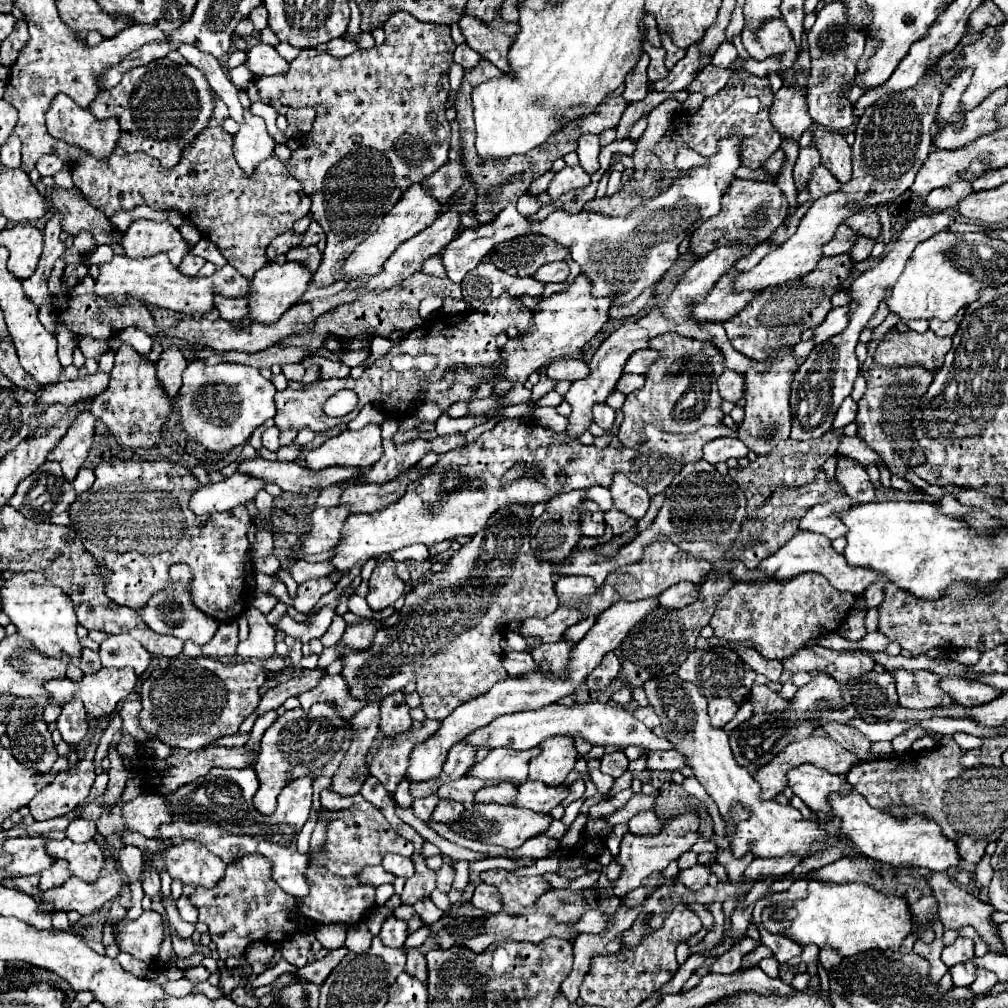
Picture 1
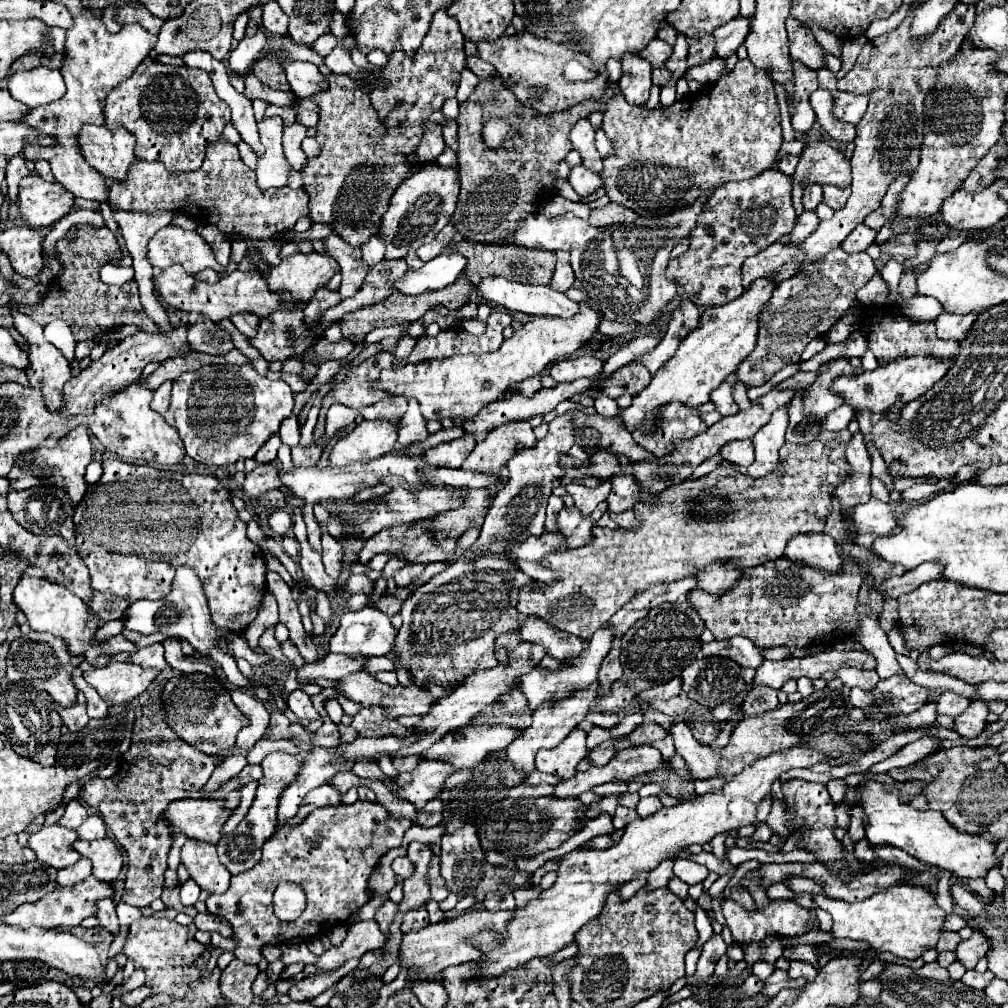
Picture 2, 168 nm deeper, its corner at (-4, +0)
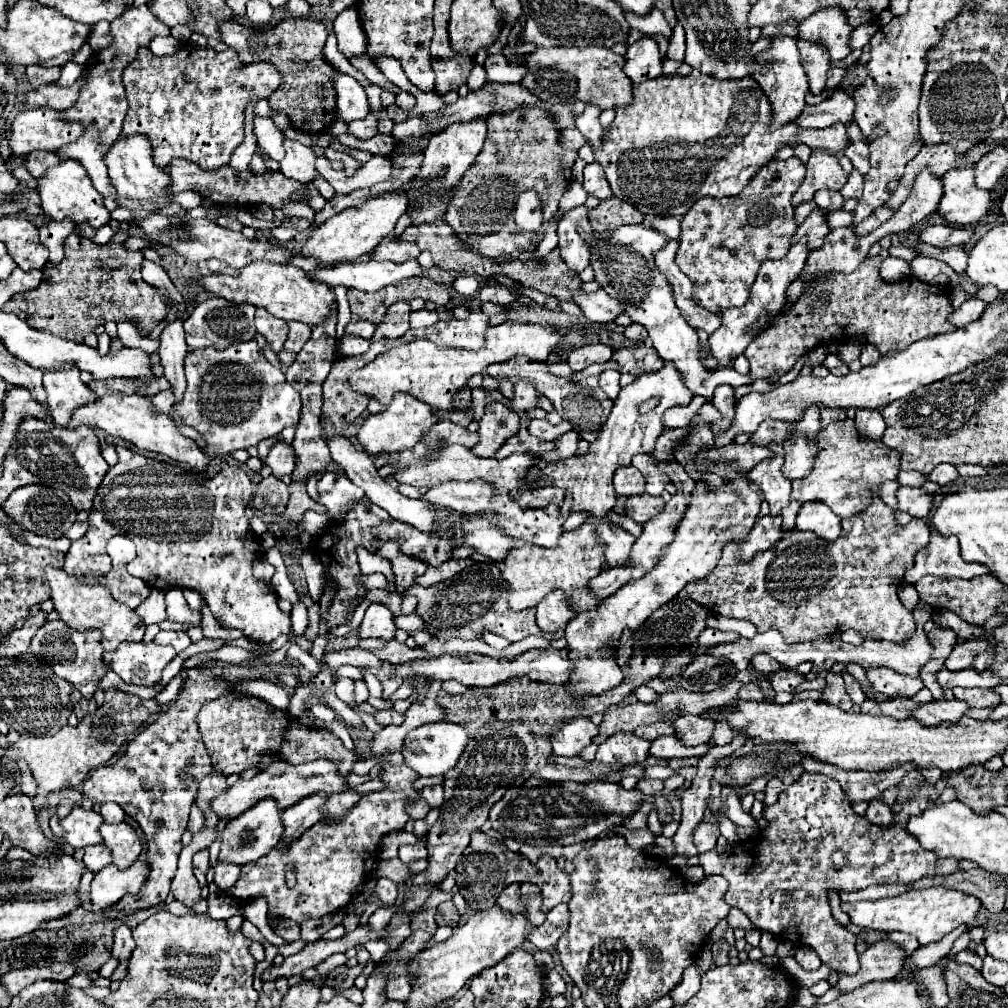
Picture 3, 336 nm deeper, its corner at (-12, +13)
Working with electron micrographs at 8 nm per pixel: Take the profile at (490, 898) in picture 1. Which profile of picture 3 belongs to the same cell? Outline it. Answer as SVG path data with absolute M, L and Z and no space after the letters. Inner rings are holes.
M512 884L512 886L506 886L498 898L498 906L504 908L504 910L518 910L520 908L520 884Z

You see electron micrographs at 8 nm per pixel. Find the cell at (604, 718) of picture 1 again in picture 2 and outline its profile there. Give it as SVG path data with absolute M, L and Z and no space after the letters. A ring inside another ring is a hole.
M466 725L466 727L458 727L458 729L450 731L450 733L446 733L430 749L422 751L420 759L426 759L426 761L444 761L444 763L450 763L456 771L464 771L464 769L476 767L488 753L506 749L516 737L520 737L520 731L504 727L504 725L498 725L498 727L478 727L478 725L474 727L474 725Z

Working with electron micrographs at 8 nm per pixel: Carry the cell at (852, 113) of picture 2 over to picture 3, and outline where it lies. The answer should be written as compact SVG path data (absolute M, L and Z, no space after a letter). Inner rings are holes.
M836 90L830 100L826 98L822 104L806 106L796 120L804 128L828 128L836 122L850 122L854 118L854 108L854 98L846 90Z

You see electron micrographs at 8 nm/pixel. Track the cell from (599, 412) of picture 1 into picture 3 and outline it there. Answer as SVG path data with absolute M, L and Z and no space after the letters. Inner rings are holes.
M606 370L600 374L600 388L606 392L610 400L614 400L620 392L620 372L616 370Z

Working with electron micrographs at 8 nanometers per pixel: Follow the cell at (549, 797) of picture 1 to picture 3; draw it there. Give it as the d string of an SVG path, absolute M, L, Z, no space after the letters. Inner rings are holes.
M618 732L598 746L596 764L604 766L630 766L642 764L650 756L650 740L638 738L632 732Z

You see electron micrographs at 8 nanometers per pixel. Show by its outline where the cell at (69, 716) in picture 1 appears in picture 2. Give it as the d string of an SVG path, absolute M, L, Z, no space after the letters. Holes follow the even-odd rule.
M74 705L70 709L64 709L60 707L58 713L62 715L62 721L68 725L70 731L78 731L82 729L86 723L88 723L88 717L86 717L86 705Z

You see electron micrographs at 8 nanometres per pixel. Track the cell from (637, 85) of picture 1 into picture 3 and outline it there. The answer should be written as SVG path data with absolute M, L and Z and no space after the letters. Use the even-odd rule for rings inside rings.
M640 38L632 44L628 44L626 52L626 64L624 64L624 74L634 82L642 84L648 78L658 78L662 74L662 58L658 54L658 44L654 38Z

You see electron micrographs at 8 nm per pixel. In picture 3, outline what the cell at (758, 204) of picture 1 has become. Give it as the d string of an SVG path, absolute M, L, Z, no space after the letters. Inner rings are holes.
M796 156L788 160L772 160L750 180L750 184L738 196L700 198L688 210L688 214L682 218L682 236L680 236L680 248L676 254L676 264L694 282L696 286L694 298L700 306L708 308L710 312L720 312L730 306L744 306L744 302L748 302L750 288L758 274L760 264L768 258L778 260L788 252L790 238L798 228L790 200L798 190L798 186L802 184L804 174L806 174L806 168Z

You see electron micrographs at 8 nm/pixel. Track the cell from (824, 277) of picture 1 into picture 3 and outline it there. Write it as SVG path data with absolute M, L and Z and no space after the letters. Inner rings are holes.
M868 256L850 274L824 274L818 280L812 280L798 302L784 308L776 322L746 348L744 356L750 362L750 376L782 376L804 352L810 352L816 344L832 338L846 342L854 334L864 334L870 344L882 354L888 354L896 346L908 346L920 338L956 330L948 322L948 314L954 310L948 298L948 286L932 286L916 278L888 284L880 278L878 268L880 256Z

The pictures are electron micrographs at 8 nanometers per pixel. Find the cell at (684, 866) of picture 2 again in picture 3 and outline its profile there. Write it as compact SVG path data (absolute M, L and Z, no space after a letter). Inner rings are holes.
M804 772L794 784L786 786L780 792L776 804L764 808L764 818L770 822L768 828L762 828L762 832L744 842L742 848L738 844L724 856L720 856L716 850L702 852L698 854L698 860L706 874L720 874L728 880L730 888L724 900L730 906L740 908L758 930L766 930L778 938L810 946L812 950L816 950L822 962L830 964L832 970L854 974L858 972L858 952L854 948L856 936L832 918L828 906L828 890L854 892L872 884L910 884L922 876L932 876L938 860L936 854L924 850L920 842L916 842L916 838L906 832L908 816L922 814L926 808L932 806L932 798L938 798L936 788L924 784L918 792L912 794L912 802L892 806L896 820L892 828L878 828L870 826L866 818L854 814L848 798L834 778L816 772Z

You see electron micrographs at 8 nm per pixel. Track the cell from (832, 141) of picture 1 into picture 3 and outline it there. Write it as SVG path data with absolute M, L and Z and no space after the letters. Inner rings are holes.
M812 150L806 164L806 178L792 196L792 206L798 206L804 200L810 200L816 190L830 188L840 190L848 180L848 174L842 170L838 156L828 154L826 150Z

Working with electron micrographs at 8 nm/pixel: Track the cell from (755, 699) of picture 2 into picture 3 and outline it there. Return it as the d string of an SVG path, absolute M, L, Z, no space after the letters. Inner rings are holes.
M748 684L748 686L740 688L738 698L740 700L766 700L766 694L762 692L762 688L758 684Z

